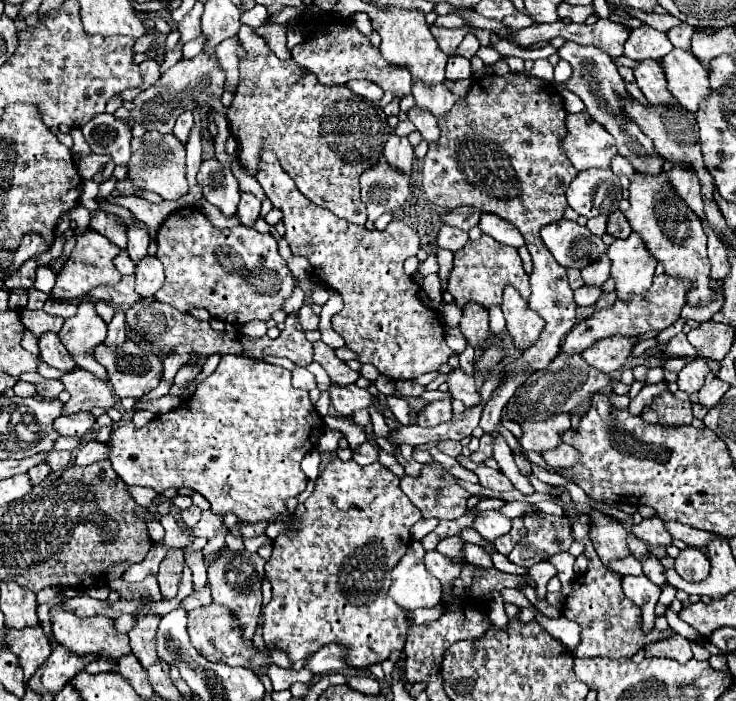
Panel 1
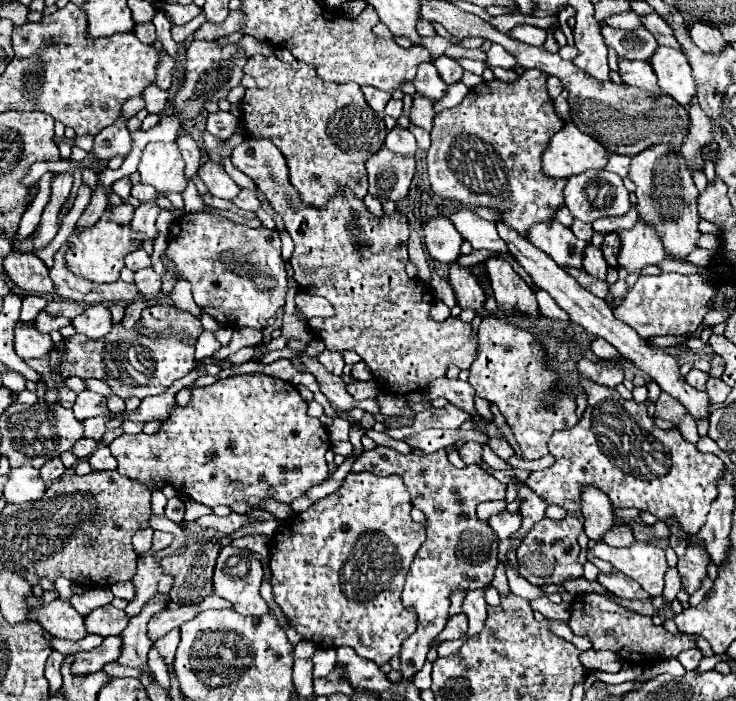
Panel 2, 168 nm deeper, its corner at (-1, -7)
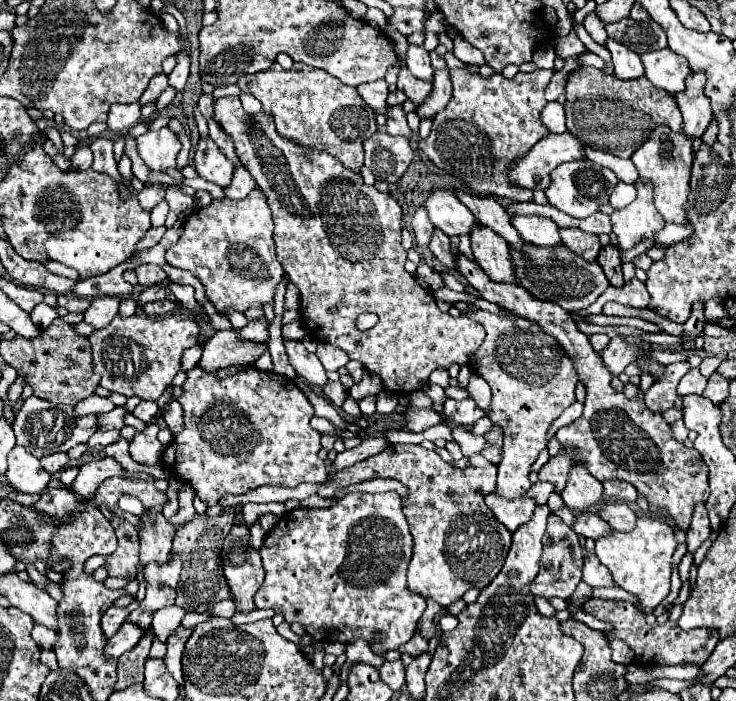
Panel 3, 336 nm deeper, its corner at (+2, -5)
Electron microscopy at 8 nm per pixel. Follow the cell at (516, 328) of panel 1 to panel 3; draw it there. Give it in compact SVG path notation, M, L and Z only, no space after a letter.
M479 224L477 232L473 232L471 236L471 248L475 254L475 262L491 280L503 284L517 284L509 244L505 244L505 240L501 240L501 236L497 236L491 228Z

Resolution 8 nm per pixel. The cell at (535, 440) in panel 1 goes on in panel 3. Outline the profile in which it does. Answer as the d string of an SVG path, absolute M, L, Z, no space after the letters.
M471 308L465 314L473 316L487 332L479 352L473 354L469 364L473 372L491 386L493 402L489 418L501 426L505 434L495 494L505 500L515 500L531 486L529 468L547 444L545 432L549 424L575 402L577 372L557 340L545 334L537 324L525 318L507 320L485 310L473 312Z

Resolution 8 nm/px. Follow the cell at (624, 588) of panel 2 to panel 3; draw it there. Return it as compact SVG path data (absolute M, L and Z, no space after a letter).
M583 552L583 556L585 556L585 562L583 562L583 580L589 586L593 586L593 588L601 588L601 586L611 588L611 586L617 586L613 576L611 576L611 572L597 560L595 554Z

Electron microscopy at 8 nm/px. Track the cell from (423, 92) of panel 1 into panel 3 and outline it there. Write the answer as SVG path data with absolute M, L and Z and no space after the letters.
M409 44L407 68L419 80L425 80L425 82L433 80L433 66L431 66L431 60L429 60L429 52L423 46Z

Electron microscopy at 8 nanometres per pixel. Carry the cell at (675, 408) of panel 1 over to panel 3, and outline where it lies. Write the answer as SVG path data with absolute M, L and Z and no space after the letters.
M675 362L669 364L665 370L665 376L661 380L655 380L655 384L645 392L645 404L651 408L651 412L665 412L673 406L677 398L677 384L679 378L689 370L689 362Z

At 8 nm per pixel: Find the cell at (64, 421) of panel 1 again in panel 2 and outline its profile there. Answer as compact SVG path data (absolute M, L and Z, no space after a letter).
M106 414L106 416L96 416L96 418L88 418L84 420L84 436L86 438L94 438L94 440L102 440L104 432L106 432L106 422L112 420L114 416L112 414Z

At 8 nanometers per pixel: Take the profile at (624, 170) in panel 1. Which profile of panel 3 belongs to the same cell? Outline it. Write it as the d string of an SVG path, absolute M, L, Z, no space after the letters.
M585 146L585 154L587 154L587 158L593 160L595 164L605 166L605 168L611 168L611 170L617 174L617 178L619 178L621 182L633 184L633 182L639 180L637 168L635 168L635 164L633 164L631 160L623 160L623 158L619 158L619 156L609 154L609 152L593 150L593 148L589 148L589 146Z

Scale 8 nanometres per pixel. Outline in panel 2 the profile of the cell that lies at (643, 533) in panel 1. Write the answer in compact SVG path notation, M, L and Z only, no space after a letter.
M614 524L612 530L604 534L602 542L606 542L608 546L630 546L634 542L634 536L628 524Z

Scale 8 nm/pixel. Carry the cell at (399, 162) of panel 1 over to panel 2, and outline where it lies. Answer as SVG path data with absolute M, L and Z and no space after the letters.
M398 124L388 132L386 142L384 142L392 152L402 154L402 156L414 156L416 154L416 138L412 136L410 130L400 128Z

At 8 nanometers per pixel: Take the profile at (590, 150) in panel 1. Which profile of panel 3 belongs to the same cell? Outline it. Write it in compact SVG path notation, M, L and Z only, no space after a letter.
M569 132L547 134L513 168L509 180L521 188L545 190L551 184L551 172L571 160L585 160L583 144Z

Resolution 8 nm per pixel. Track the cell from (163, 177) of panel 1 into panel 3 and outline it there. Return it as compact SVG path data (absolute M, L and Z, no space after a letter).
M169 128L149 130L137 138L137 148L143 162L151 172L165 172L167 168L175 168L175 158L181 150L181 142Z

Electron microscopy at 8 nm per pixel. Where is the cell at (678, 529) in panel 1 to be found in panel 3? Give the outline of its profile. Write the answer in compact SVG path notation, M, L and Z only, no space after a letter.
M607 502L599 510L599 516L603 520L607 520L619 532L631 532L637 524L637 514L631 512L631 506L623 504L623 502Z

